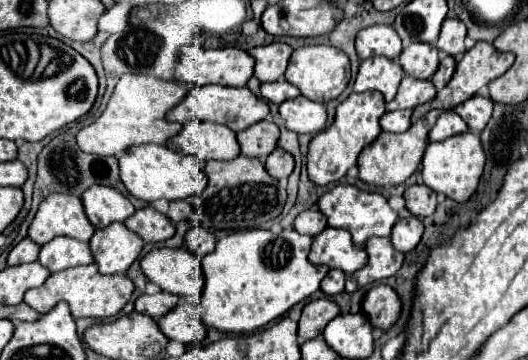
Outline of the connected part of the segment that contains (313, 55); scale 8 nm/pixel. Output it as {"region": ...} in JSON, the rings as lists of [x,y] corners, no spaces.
{"region":[[[304,45],[298,47],[288,63],[286,69],[286,81],[296,85],[302,95],[308,99],[314,99],[318,103],[328,103],[336,99],[350,81],[350,59],[342,49],[336,49],[332,45]]]}

